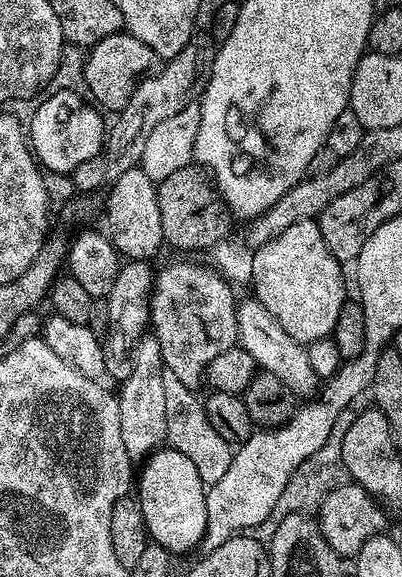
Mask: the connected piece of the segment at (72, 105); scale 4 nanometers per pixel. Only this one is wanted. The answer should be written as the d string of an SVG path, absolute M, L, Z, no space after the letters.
M58 92L55 96L48 97L35 110L30 124L28 120L29 147L34 153L35 160L47 173L70 174L74 168L80 166L80 162L97 157L103 151L103 113L93 103L83 100L74 92Z

